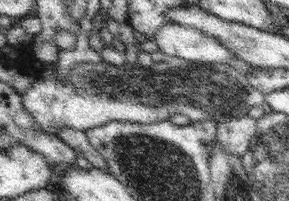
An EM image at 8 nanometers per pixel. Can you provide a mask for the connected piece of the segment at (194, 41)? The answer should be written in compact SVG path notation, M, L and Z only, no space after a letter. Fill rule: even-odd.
M165 24L153 40L168 57L178 57L188 62L229 65L232 59L239 59L215 36L208 36L186 25Z

